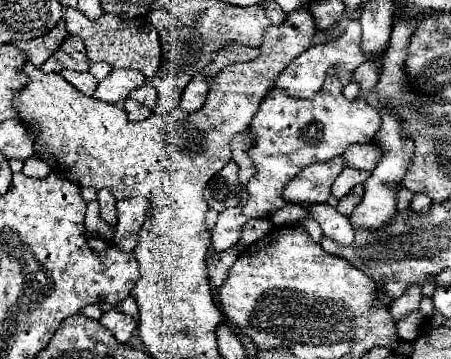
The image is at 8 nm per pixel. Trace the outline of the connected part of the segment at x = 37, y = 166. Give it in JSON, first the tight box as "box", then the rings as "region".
{"box":[23,156,51,178],"region":[[[31,156],[29,160],[25,160],[25,166],[23,166],[23,174],[25,174],[25,176],[45,178],[49,172],[51,172],[51,168],[49,168],[43,160],[39,160],[37,156]]]}

